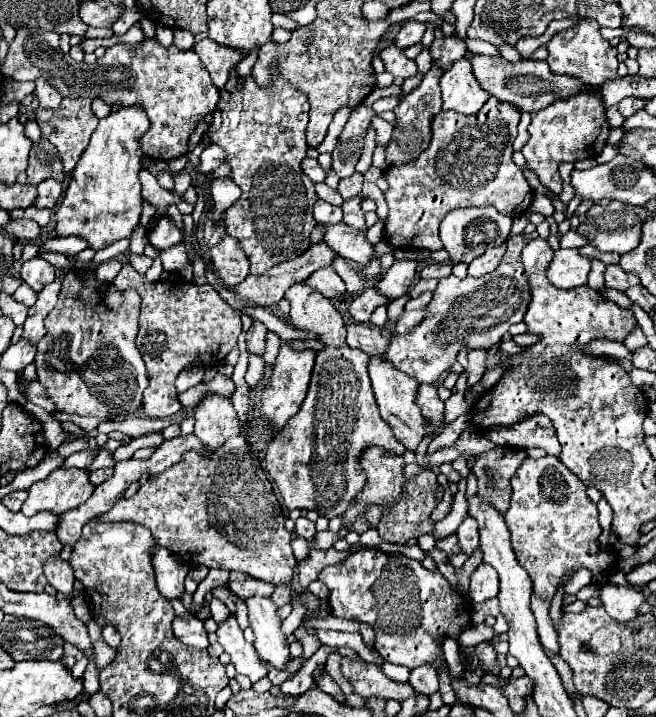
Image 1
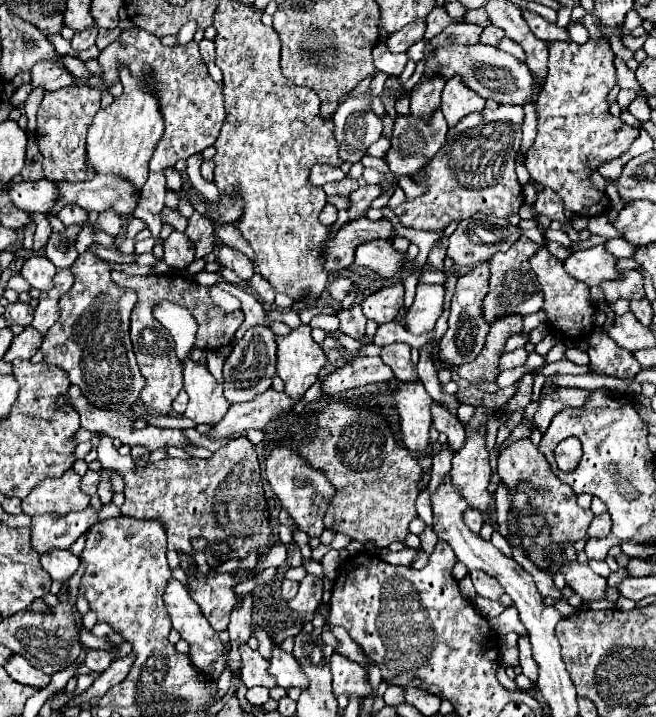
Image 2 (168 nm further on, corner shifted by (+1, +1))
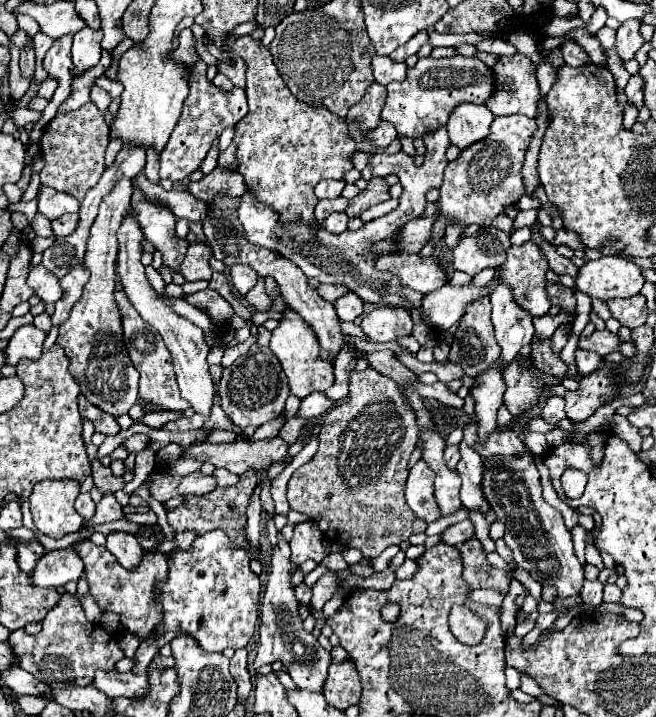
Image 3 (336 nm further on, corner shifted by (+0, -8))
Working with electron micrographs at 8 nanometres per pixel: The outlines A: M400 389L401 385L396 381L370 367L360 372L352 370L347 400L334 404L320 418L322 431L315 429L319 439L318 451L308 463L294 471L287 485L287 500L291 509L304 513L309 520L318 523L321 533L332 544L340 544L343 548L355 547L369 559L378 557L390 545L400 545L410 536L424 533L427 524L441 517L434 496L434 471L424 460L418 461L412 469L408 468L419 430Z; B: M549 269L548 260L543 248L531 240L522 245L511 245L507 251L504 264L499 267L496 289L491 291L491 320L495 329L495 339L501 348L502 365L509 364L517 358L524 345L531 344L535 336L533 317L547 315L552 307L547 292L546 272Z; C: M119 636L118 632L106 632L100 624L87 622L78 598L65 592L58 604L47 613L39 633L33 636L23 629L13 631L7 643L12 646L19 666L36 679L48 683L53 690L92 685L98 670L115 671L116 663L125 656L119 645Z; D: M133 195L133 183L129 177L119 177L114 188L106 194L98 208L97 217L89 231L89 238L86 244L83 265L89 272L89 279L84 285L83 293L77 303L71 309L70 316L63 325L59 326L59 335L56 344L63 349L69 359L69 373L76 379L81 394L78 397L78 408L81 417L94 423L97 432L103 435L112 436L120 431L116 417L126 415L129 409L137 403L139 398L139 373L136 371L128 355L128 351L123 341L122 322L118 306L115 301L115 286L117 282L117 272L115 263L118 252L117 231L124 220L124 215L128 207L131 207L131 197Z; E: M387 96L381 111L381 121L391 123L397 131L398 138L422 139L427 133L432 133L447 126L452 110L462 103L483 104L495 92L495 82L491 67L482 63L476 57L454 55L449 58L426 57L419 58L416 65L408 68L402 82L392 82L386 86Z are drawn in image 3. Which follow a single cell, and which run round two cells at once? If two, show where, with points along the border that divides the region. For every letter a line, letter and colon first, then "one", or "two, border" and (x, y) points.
A: two, border (409, 470), (404, 486), (405, 502), (427, 523)
B: two, border (499, 283), (503, 282), (508, 285), (514, 300), (532, 318)
C: one
D: two, border (81, 394), (98, 408), (108, 412), (115, 418)
E: one

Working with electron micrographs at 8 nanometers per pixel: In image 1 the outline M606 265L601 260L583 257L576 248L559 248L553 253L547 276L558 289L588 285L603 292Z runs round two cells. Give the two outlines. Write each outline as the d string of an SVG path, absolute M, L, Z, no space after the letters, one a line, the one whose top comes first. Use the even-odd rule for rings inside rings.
M559 248L553 253L547 276L558 289L572 289L588 283L592 260L583 257L576 248Z
M593 259L592 260L592 269L590 269L590 273L588 273L588 285L590 288L595 291L603 292L604 286L604 271L606 269L606 265L601 260Z

